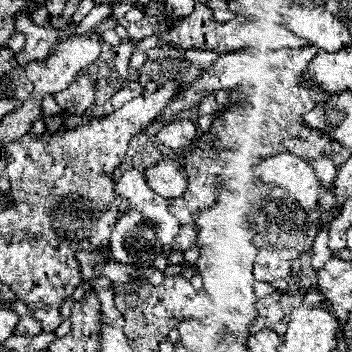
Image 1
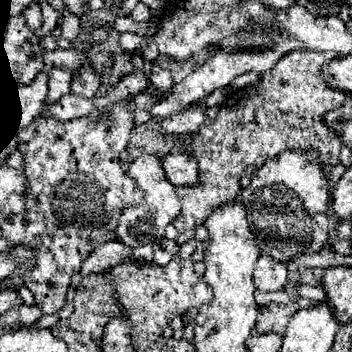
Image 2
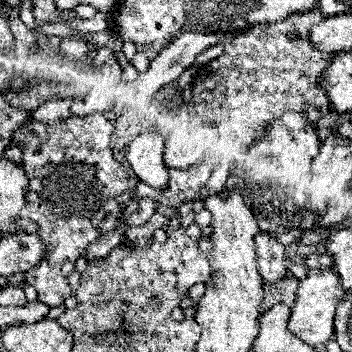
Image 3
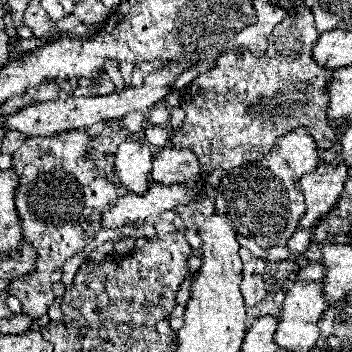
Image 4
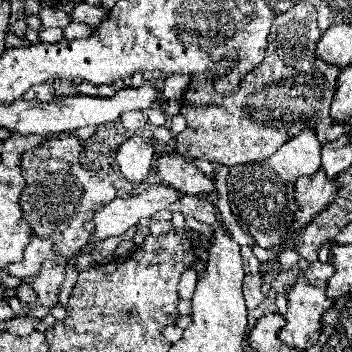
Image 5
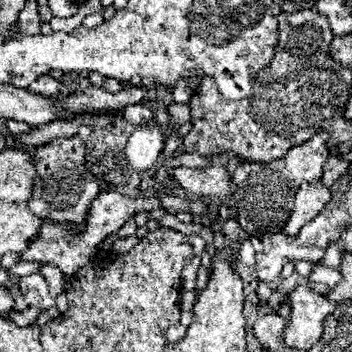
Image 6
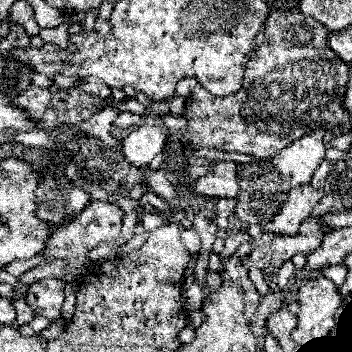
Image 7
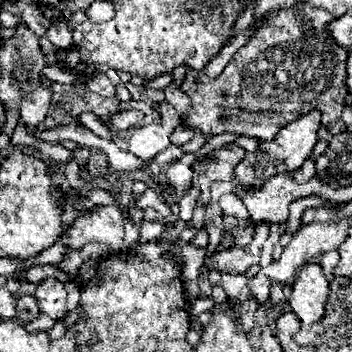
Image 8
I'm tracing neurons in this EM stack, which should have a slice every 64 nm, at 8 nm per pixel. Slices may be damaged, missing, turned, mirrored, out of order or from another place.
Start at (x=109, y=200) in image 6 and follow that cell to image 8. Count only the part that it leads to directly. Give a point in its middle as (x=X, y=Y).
(x=105, y=224)

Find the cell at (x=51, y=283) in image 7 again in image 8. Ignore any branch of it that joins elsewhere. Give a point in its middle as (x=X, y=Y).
(x=52, y=293)

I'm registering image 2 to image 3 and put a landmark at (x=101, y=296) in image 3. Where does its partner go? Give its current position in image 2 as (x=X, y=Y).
(x=100, y=309)

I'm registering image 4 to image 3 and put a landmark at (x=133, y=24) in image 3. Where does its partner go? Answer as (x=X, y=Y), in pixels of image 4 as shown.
(x=127, y=39)

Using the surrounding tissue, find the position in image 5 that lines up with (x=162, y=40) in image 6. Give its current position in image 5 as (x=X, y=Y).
(x=151, y=44)

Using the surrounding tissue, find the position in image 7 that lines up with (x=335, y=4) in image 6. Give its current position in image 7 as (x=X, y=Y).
(x=322, y=0)

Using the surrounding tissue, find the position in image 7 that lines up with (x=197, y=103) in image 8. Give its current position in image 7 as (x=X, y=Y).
(x=205, y=120)

